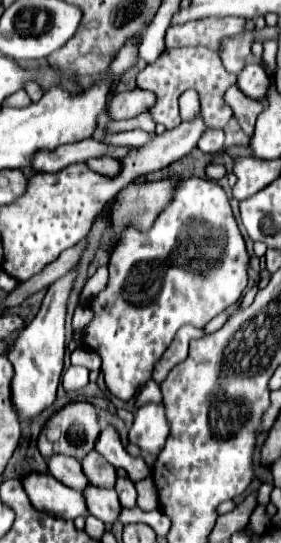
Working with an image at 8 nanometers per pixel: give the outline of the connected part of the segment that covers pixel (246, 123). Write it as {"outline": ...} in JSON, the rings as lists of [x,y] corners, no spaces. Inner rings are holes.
{"outline":[[[232,86],[228,90],[226,96],[226,102],[228,106],[232,108],[240,128],[244,130],[246,136],[252,138],[254,134],[254,124],[256,124],[256,116],[260,114],[260,110],[264,110],[264,102],[262,100],[254,100],[254,98],[248,98],[246,94],[242,94],[236,86]]]}

